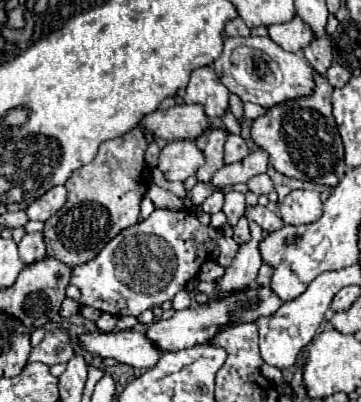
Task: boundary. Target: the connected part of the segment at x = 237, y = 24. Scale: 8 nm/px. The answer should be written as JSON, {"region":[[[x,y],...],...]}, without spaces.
{"region":[[[240,17],[232,19],[232,21],[226,25],[224,33],[226,33],[228,37],[250,37],[250,29],[246,27],[246,23],[244,23]]]}

